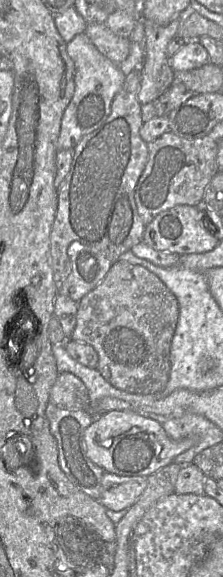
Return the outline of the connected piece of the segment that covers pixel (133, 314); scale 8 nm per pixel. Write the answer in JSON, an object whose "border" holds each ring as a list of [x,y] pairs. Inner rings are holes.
{"border":[[[122,259],[113,263],[105,279],[78,302],[77,321],[71,339],[92,346],[98,354],[98,371],[115,388],[135,394],[158,394],[169,380],[171,343],[179,318],[173,293],[152,272]]]}

